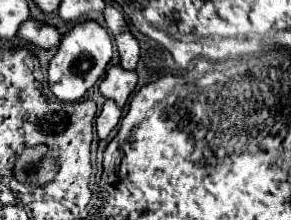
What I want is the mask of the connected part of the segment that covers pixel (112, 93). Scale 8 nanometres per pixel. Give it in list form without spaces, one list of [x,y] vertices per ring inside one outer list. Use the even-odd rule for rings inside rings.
[[[116,65],[106,71],[106,77],[100,81],[98,91],[102,97],[116,101],[116,105],[122,109],[134,87],[136,87],[136,71],[124,71]]]

